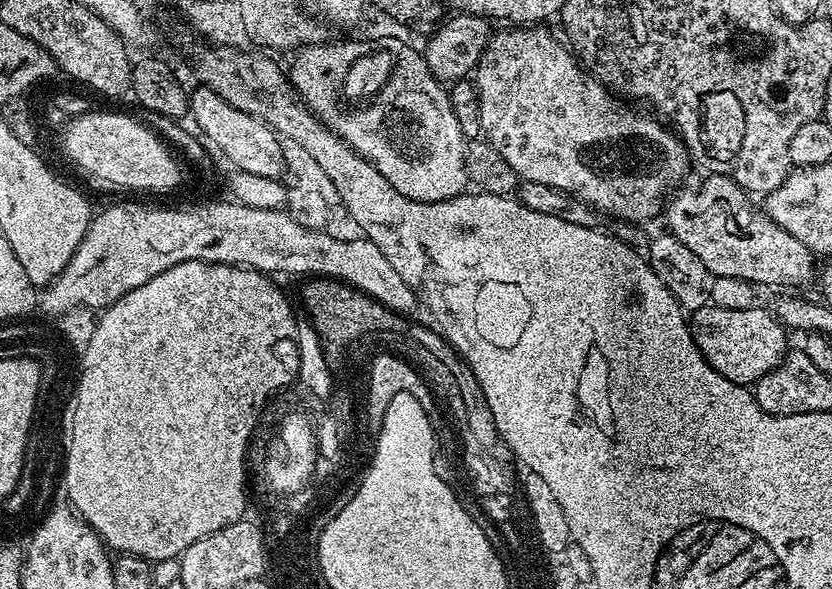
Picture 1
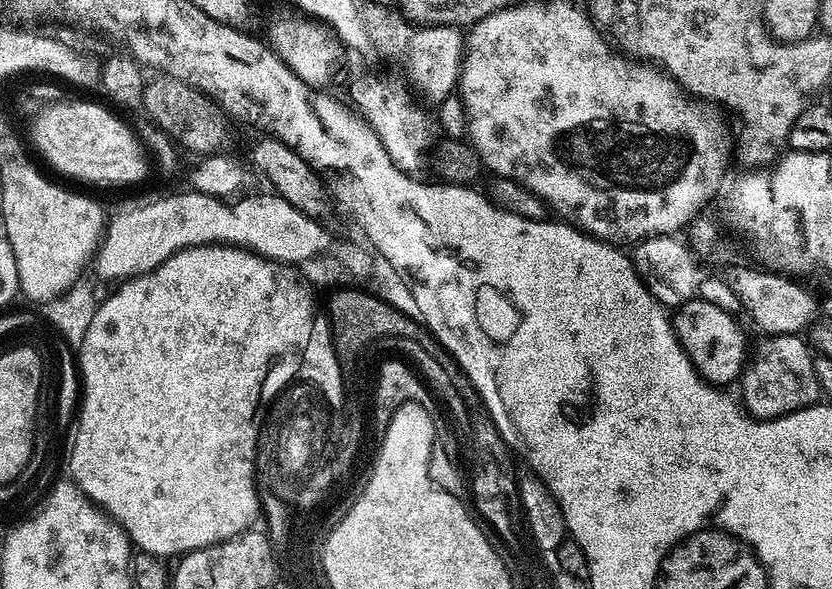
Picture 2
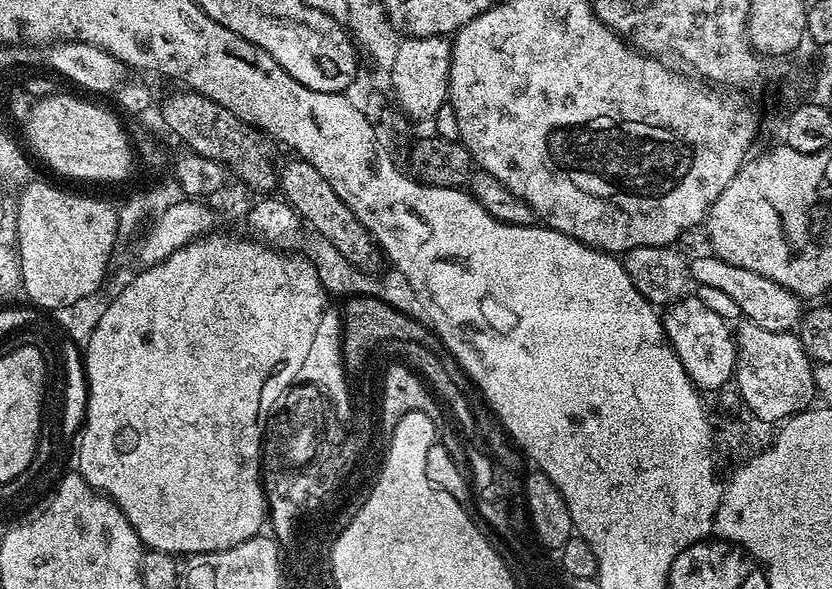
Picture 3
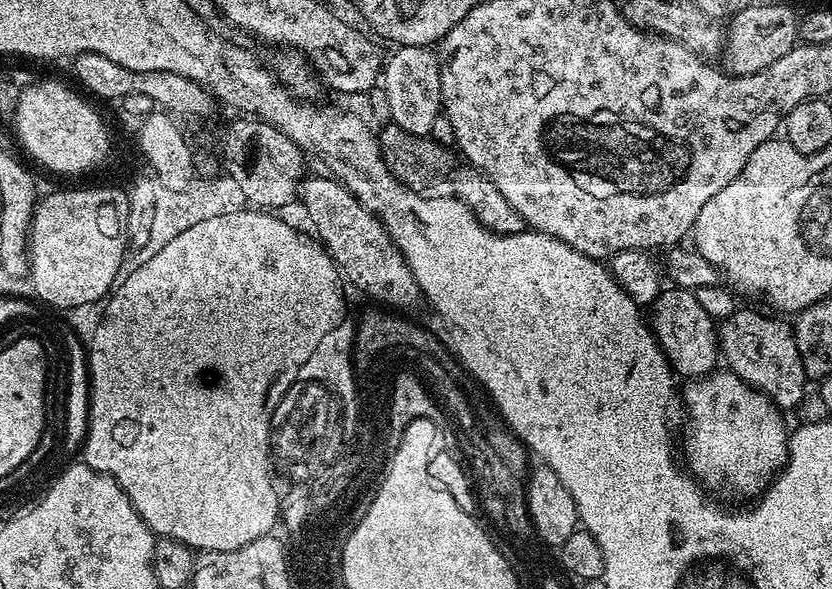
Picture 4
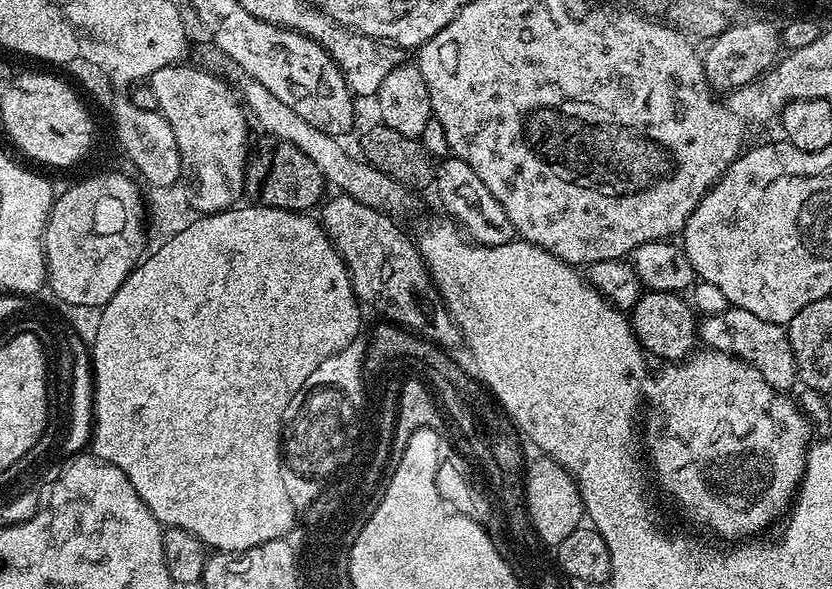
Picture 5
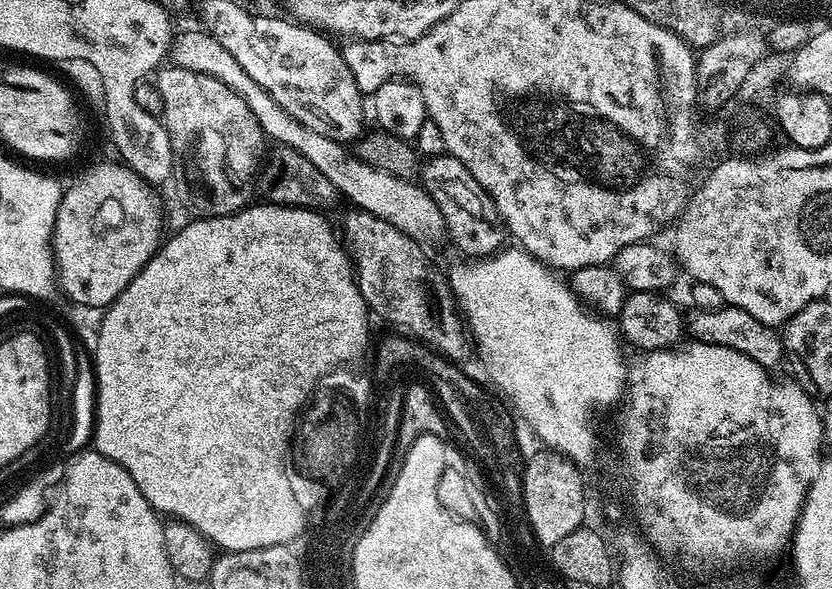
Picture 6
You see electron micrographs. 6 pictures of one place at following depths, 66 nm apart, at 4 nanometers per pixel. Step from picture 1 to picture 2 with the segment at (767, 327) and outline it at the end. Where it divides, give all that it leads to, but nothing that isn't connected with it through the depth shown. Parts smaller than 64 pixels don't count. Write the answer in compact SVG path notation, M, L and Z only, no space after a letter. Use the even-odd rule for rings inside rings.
M699 298L675 309L674 323L680 345L686 350L690 362L701 378L709 384L728 386L731 380L739 381L749 363L748 336L736 319L733 313L718 310L718 306L710 306L710 302Z

